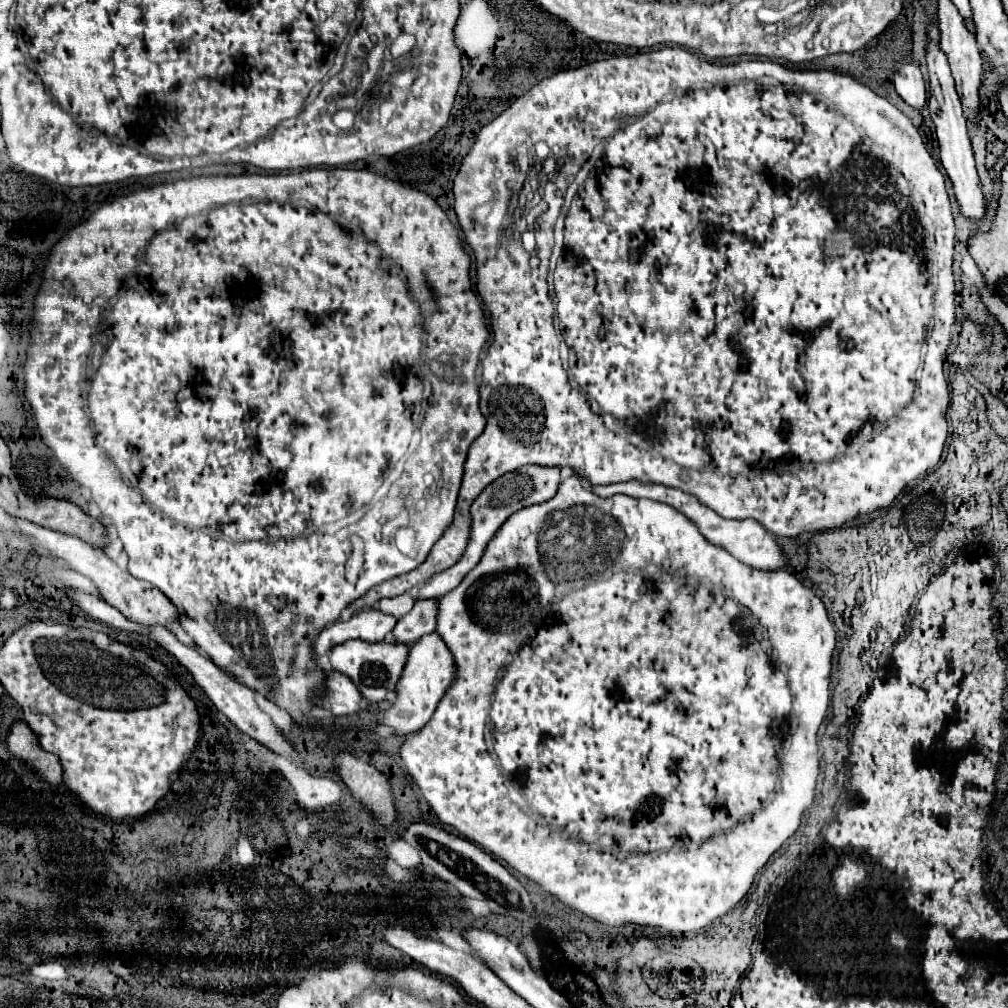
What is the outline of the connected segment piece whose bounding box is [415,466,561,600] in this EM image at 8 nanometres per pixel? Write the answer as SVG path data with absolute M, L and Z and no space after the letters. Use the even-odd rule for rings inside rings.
M525 466L519 468L515 472L507 472L501 478L497 478L495 482L491 482L471 504L471 536L467 542L467 548L463 552L463 556L459 558L459 562L455 566L451 566L445 572L439 572L437 576L433 576L427 584L423 584L417 592L415 600L429 600L429 598L441 598L447 592L455 590L461 580L467 576L469 570L473 570L477 566L477 562L481 560L487 542L495 536L495 532L501 528L501 524L517 510L533 506L533 504L541 504L549 498L553 498L557 494L557 484L561 482L559 478L559 468L545 468L545 466Z

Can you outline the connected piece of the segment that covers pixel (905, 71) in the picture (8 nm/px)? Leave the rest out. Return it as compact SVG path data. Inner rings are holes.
M905 64L895 74L895 90L897 94L913 108L923 108L927 102L927 90L921 70L915 64Z

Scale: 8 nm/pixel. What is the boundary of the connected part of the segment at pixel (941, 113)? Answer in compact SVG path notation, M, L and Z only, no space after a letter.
M929 26L927 66L929 66L929 78L931 78L927 106L931 110L931 118L933 118L935 128L937 128L937 140L939 140L939 148L941 148L939 158L941 158L941 164L943 164L947 176L953 182L953 192L955 192L955 198L959 202L959 210L961 210L963 218L979 222L985 218L985 198L983 198L979 174L975 168L975 158L973 158L971 140L967 134L967 120L965 120L963 110L961 110L961 100L955 92L955 82L953 82L953 76L949 70L949 62L947 62L945 54L941 54L941 48L939 48L939 28L937 26Z

